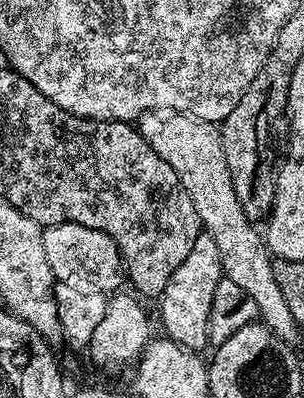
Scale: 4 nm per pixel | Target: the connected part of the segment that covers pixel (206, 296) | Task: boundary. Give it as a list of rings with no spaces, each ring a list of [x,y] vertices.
[[[203,232],[199,234],[196,244],[192,244],[192,252],[188,252],[180,268],[172,272],[172,280],[168,280],[160,296],[159,302],[162,303],[158,310],[162,313],[165,337],[195,352],[202,352],[208,346],[208,316],[212,312],[212,296],[216,296],[216,284],[223,277],[220,252],[216,252],[212,236]]]

